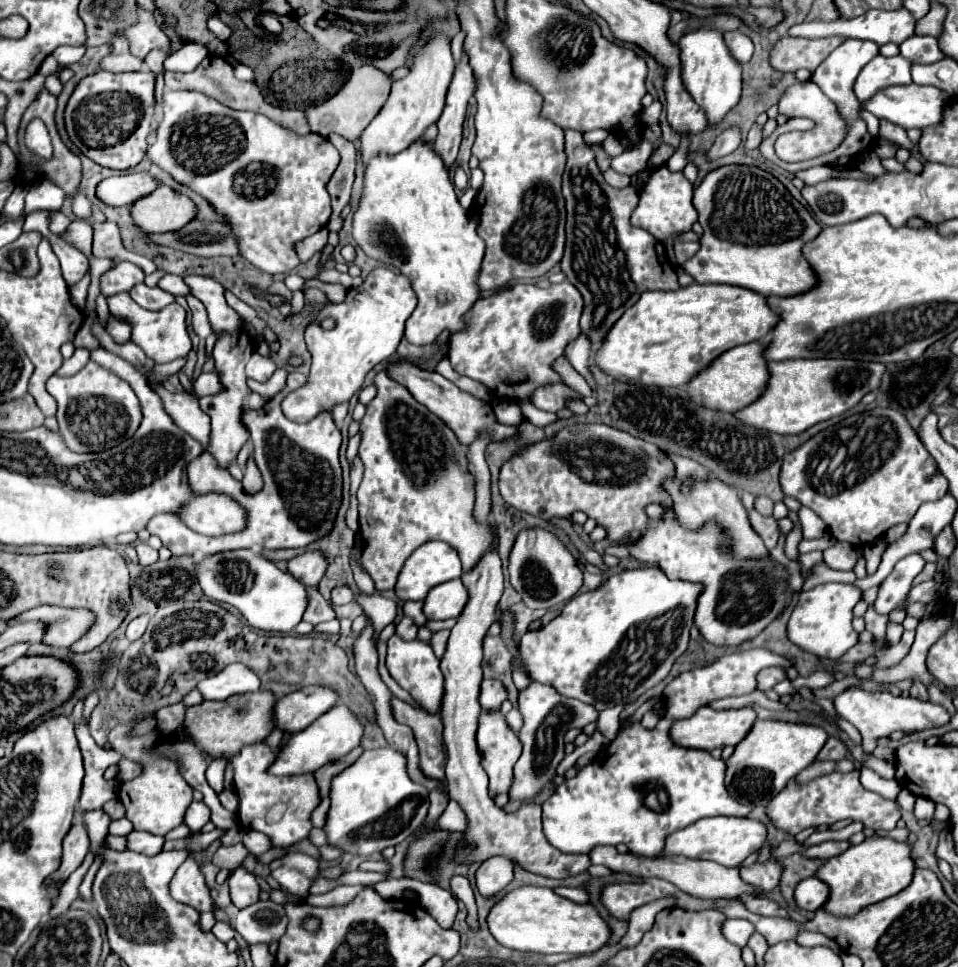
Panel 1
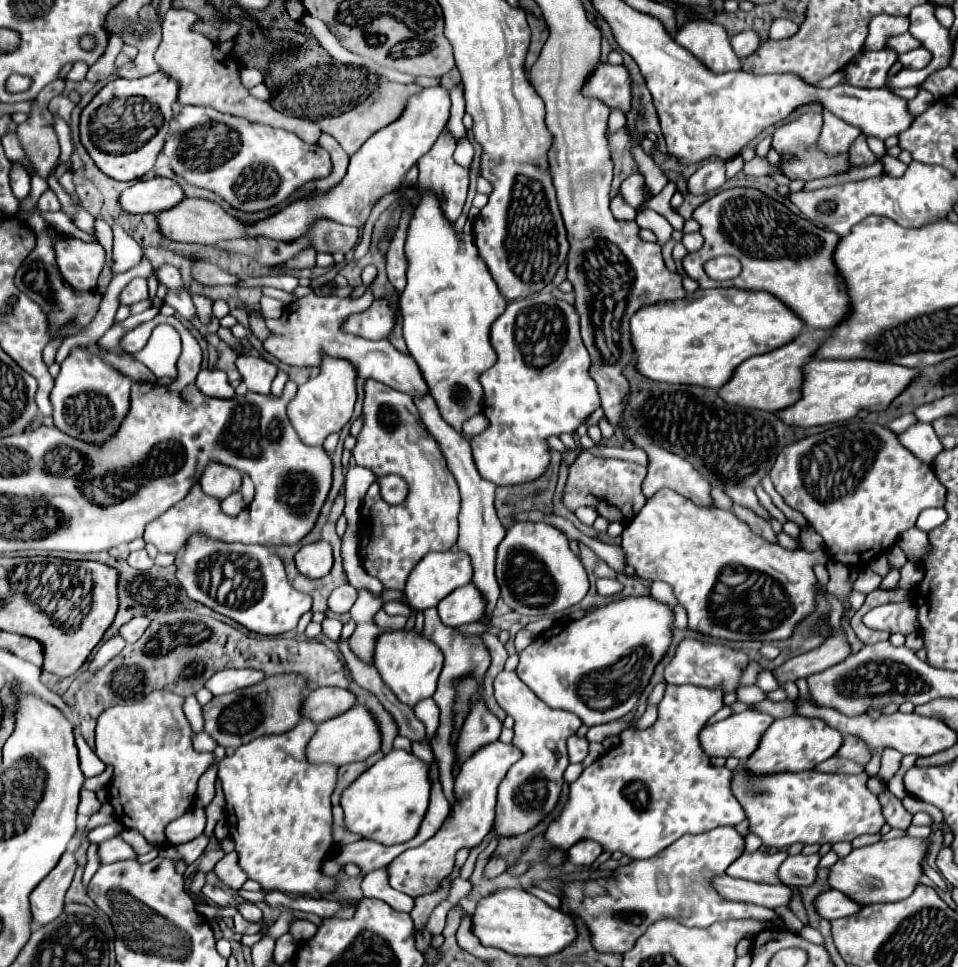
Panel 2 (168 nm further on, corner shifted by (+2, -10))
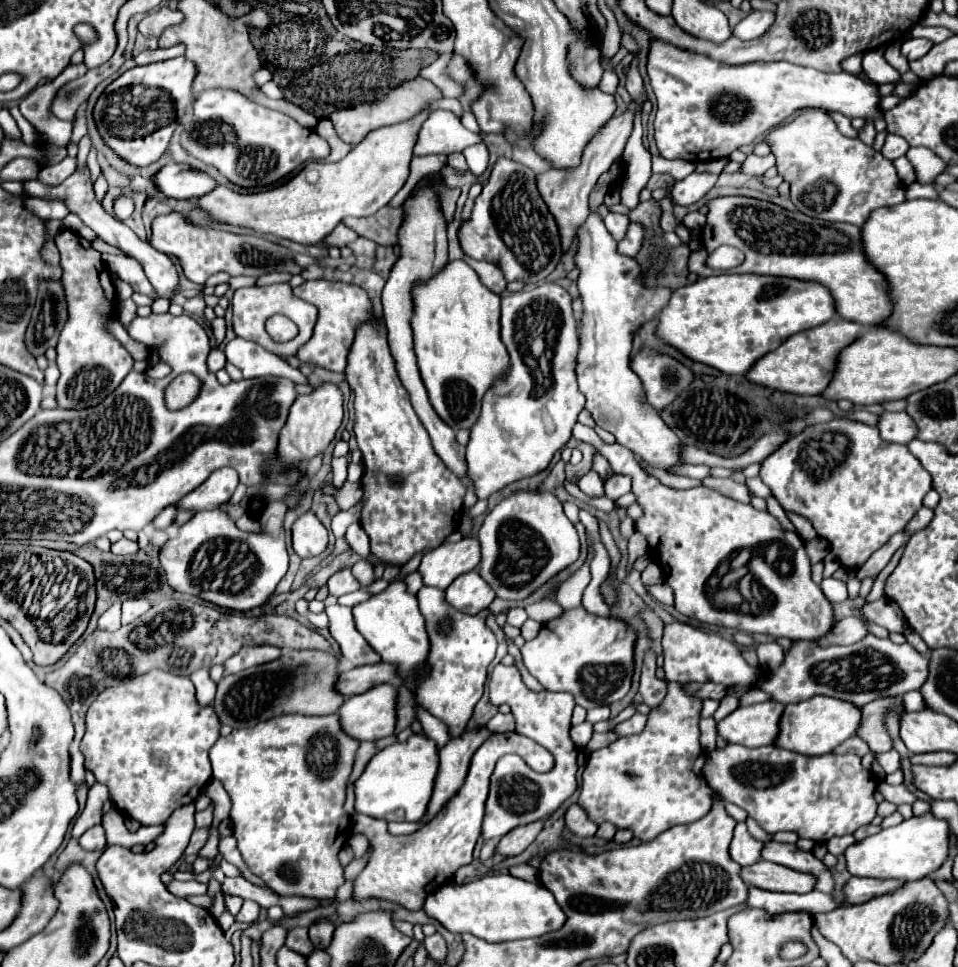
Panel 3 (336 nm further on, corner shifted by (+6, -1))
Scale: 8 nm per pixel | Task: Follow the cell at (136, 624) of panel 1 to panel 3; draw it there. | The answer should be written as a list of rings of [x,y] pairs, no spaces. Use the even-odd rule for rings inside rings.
[[[129,599],[123,603],[123,623],[131,623],[137,617],[141,617],[147,609],[151,607],[149,601],[145,599]]]

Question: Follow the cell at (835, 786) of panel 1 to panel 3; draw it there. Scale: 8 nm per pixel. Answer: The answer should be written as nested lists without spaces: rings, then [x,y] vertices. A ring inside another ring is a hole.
[[[727,743],[707,755],[703,771],[709,787],[719,791],[725,801],[743,807],[759,827],[795,831],[815,843],[855,833],[859,827],[869,825],[877,811],[873,799],[877,781],[871,771],[863,769],[861,759],[851,753],[809,757],[775,745],[749,749]]]

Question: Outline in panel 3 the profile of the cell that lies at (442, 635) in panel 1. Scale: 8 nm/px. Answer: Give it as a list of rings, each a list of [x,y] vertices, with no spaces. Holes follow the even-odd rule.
[[[421,587],[417,593],[419,599],[419,609],[425,617],[425,629],[429,635],[429,675],[425,675],[425,679],[421,679],[421,683],[417,683],[417,703],[421,707],[425,707],[425,711],[429,711],[431,715],[443,719],[453,737],[459,737],[465,731],[467,721],[473,715],[473,707],[477,705],[477,701],[483,695],[485,689],[485,681],[487,681],[487,667],[495,657],[495,649],[497,649],[497,639],[493,635],[493,631],[485,625],[487,617],[491,615],[491,611],[479,611],[477,615],[465,615],[463,611],[457,611],[455,607],[449,607],[449,603],[445,603],[445,591],[437,591],[435,587]]]

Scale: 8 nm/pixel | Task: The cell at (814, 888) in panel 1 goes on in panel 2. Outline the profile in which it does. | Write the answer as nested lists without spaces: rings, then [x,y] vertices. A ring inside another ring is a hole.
[[[827,890],[827,892],[821,892],[821,896],[815,898],[815,910],[821,918],[835,920],[835,918],[855,914],[857,910],[861,910],[861,906],[857,902],[849,900],[845,894],[837,892],[837,890]]]

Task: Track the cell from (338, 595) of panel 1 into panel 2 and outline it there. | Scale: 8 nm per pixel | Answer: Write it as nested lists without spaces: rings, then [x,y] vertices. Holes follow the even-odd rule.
[[[343,584],[339,588],[335,588],[329,596],[329,610],[335,614],[345,614],[351,610],[351,606],[357,600],[357,592],[351,584]]]

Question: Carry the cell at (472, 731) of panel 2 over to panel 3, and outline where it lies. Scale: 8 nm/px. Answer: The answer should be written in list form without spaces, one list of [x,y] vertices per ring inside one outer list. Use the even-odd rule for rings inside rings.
[[[473,729],[463,733],[455,741],[449,741],[439,751],[441,757],[439,775],[435,779],[435,791],[427,815],[421,819],[421,823],[429,823],[431,819],[435,819],[435,815],[439,815],[439,811],[447,805],[447,801],[461,789],[469,771],[471,757],[487,737],[489,737],[487,729]]]

